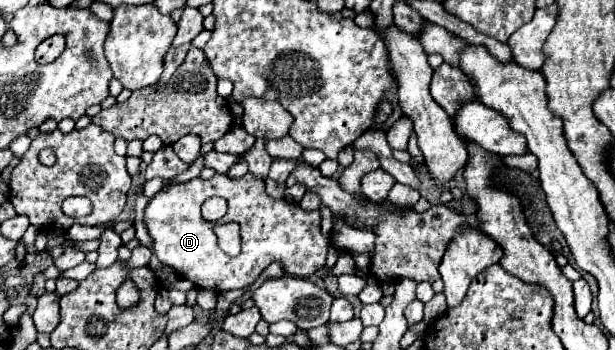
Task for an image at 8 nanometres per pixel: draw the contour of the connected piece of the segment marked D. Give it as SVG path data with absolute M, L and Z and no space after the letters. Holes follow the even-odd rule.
M251 173L237 179L231 179L229 175L213 175L207 181L195 177L187 183L165 187L149 201L145 223L157 259L177 269L177 275L189 279L195 287L215 293L251 287L273 261L277 261L287 275L309 277L325 267L329 249L327 237L321 235L319 209L305 211L285 199L269 197L265 193L265 183ZM213 195L227 199L227 215L217 223L235 221L241 225L241 253L237 257L229 257L219 249L213 233L215 223L207 223L201 217L203 201Z

